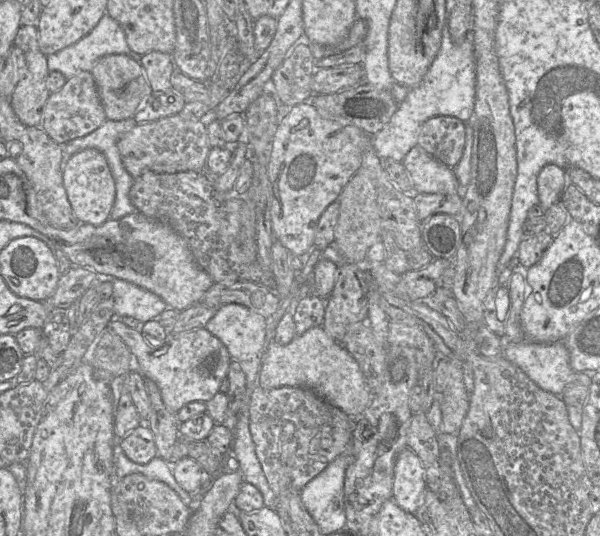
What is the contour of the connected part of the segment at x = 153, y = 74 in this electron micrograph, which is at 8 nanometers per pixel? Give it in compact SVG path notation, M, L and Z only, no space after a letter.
M151 51L139 60L153 92L166 91L172 88L170 78L175 70L171 54Z

